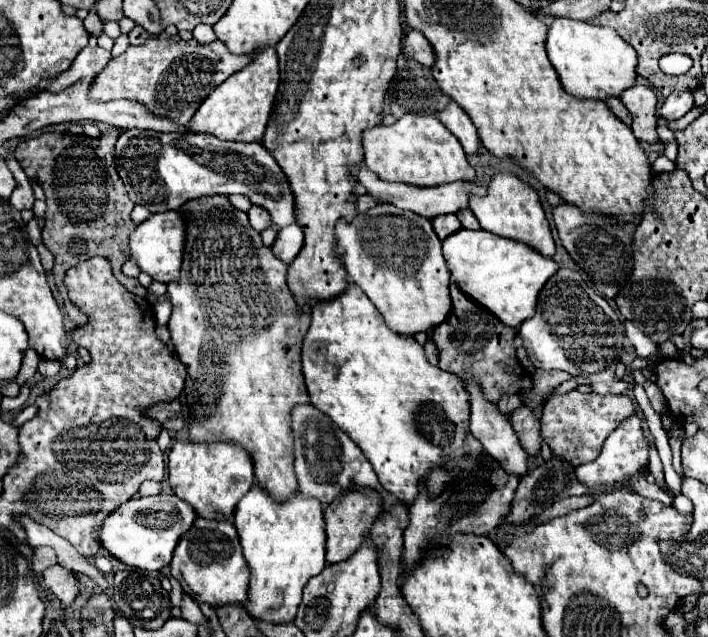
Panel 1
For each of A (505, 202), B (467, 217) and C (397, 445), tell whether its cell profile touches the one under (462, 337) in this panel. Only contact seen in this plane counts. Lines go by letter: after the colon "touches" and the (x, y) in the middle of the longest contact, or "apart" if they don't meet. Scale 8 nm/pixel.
A: apart
B: apart
C: touches (449, 371)

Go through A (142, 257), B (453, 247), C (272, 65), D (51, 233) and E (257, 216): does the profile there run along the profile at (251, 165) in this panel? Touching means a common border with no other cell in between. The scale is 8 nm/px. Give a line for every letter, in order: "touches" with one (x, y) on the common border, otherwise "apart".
A: touches (165, 211)
B: apart
C: touches (223, 139)
D: touches (124, 185)
E: touches (267, 210)

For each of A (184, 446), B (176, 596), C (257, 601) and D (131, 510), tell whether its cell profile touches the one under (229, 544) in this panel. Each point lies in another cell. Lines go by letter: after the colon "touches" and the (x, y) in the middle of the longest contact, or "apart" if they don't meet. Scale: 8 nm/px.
A: touches (215, 519)
B: touches (178, 580)
C: touches (244, 559)
D: touches (180, 538)

